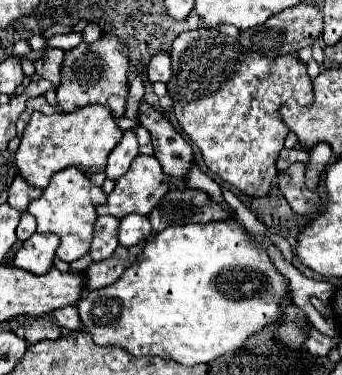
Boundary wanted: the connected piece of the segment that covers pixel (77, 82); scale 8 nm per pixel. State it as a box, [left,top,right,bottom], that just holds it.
[56,35,128,119]

